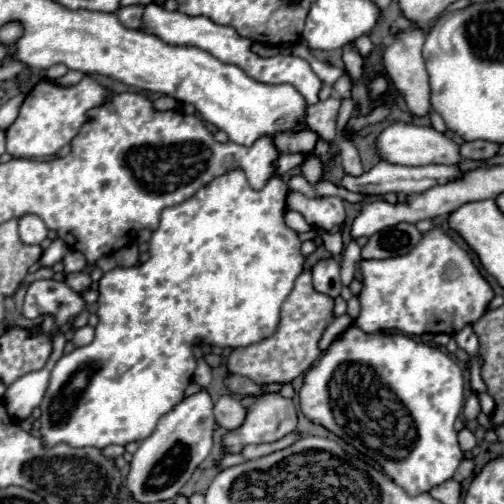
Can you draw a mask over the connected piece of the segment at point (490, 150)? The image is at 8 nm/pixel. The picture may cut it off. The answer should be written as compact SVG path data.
M470 141L460 147L462 159L490 159L498 153L498 143L490 141Z

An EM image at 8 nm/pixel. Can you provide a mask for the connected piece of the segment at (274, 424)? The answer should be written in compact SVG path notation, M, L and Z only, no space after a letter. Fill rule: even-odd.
M266 393L248 407L244 423L222 437L222 445L228 453L240 453L246 445L272 443L294 429L296 409L292 399L286 399L280 393Z

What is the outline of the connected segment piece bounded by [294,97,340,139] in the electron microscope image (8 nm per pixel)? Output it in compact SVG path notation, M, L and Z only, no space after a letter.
M330 97L330 99L320 101L320 103L306 105L306 117L302 123L298 123L294 127L294 131L308 127L310 131L316 131L318 139L330 139L330 135L338 133L338 129L336 129L338 109L340 109L338 97Z

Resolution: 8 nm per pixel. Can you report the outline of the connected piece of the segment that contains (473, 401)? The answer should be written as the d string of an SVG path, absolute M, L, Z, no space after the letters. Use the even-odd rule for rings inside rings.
M473 392L471 396L466 400L463 407L463 414L466 420L472 421L477 418L477 415L481 412L481 407L477 394Z

